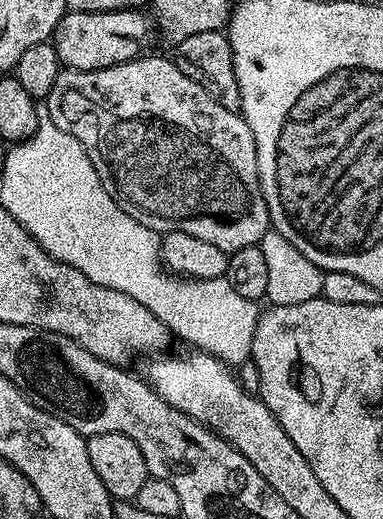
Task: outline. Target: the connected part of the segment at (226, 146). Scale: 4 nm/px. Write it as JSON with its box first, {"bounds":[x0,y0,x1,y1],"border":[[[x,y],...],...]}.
{"bounds":[46,53,270,253],"border":[[[145,53],[138,59],[131,59],[113,67],[103,67],[97,71],[61,70],[54,81],[54,89],[50,89],[46,106],[48,106],[47,118],[52,119],[54,125],[58,125],[58,129],[70,133],[70,137],[74,137],[82,145],[82,149],[86,149],[86,157],[90,157],[98,177],[102,177],[106,193],[110,193],[110,197],[114,197],[114,201],[118,201],[120,208],[130,213],[134,221],[161,233],[169,231],[190,233],[190,237],[198,237],[198,241],[206,241],[209,245],[215,245],[217,249],[229,253],[257,246],[263,235],[270,230],[268,209],[260,196],[256,146],[254,133],[250,133],[250,125],[246,125],[243,115],[226,109],[218,101],[214,101],[214,97],[210,97],[210,93],[206,93],[202,85],[190,81],[190,77],[186,77],[186,73],[182,73],[182,69],[178,69],[178,65],[171,58],[163,59],[160,55]]]}

